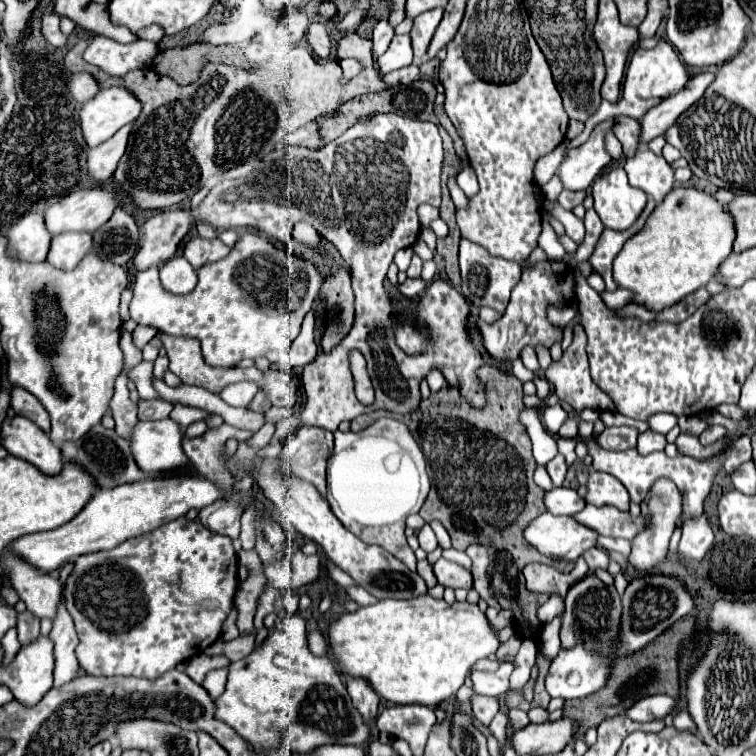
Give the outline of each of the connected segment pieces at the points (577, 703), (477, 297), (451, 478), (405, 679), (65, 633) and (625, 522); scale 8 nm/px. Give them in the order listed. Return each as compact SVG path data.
M685 616L677 620L677 624L669 626L653 644L647 644L641 652L635 652L633 656L627 656L625 660L617 660L613 664L613 676L609 676L609 684L601 688L601 692L593 692L585 698L577 700L565 700L563 704L563 718L569 718L577 724L577 736L583 736L591 726L599 726L605 718L611 718L615 714L625 714L625 710L635 704L639 698L651 696L651 694L667 694L677 698L679 696L679 672L677 672L677 654L683 642L689 642L695 630L695 616Z
M465 238L461 240L461 248L459 248L459 264L461 264L461 278L463 278L461 288L463 288L463 296L467 298L467 302L471 302L473 306L489 306L503 314L509 304L509 294L513 286L521 280L523 266L513 260L495 258L487 250L483 250L481 246Z
M481 366L477 370L477 376L481 378L487 392L487 404L483 408L473 408L467 400L463 400L457 386L443 386L427 400L421 400L421 408L409 416L409 430L425 452L431 478L431 492L419 514L427 522L439 520L447 528L451 544L457 550L465 550L469 544L485 544L487 538L491 538L491 546L495 550L507 550L519 570L523 570L523 566L527 566L529 562L541 562L557 568L559 572L571 572L573 562L545 558L533 546L525 544L523 538L525 526L545 512L545 492L533 482L533 470L537 464L531 454L531 440L527 436L527 430L519 424L519 410L523 408L521 382L513 374L501 372L495 366Z
M429 594L411 598L411 600L395 600L385 598L373 606L359 608L357 612L343 614L327 628L327 642L331 656L337 660L337 666L343 676L365 678L371 688L379 694L379 698L391 704L425 704L437 706L447 700L461 688L469 668L499 648L497 634L489 628L485 614L469 602L455 602L449 606L445 600L435 600Z
M65 604L59 606L57 618L53 622L53 630L49 634L53 642L53 654L55 654L55 670L53 670L53 686L59 688L61 684L67 684L73 680L81 666L75 656L77 646L77 632L73 626L73 618L65 610Z
M587 504L581 512L573 516L579 524L595 530L601 536L613 536L613 538L625 538L631 540L637 532L643 530L643 516L633 520L629 512L621 512L613 506L593 506Z

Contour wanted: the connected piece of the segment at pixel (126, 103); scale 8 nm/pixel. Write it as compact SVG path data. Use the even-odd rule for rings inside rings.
M125 88L99 90L79 112L85 146L95 148L109 140L119 128L131 124L141 112L141 102Z

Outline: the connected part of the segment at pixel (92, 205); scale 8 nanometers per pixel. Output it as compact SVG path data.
M89 188L77 190L49 206L43 216L53 236L61 232L95 232L117 208L117 200L109 190Z

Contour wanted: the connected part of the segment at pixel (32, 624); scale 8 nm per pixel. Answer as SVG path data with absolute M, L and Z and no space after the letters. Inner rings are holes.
M23 612L19 614L19 622L17 622L17 630L19 630L19 642L31 644L35 638L39 638L39 618L31 612Z

